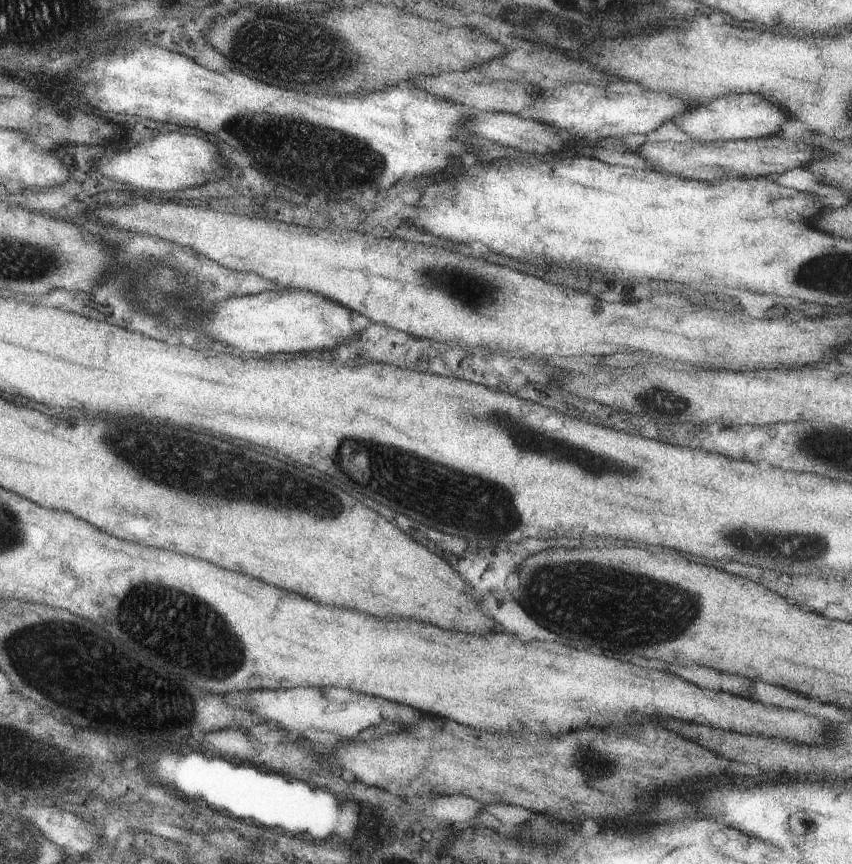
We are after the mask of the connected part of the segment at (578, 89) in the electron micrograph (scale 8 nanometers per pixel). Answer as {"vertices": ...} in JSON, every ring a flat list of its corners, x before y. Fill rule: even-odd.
{"vertices":[[565,84,539,87,537,96,525,115,535,122,543,122,555,126,561,138,585,138,595,142,599,138,607,141,609,138,621,138,631,134,646,135,666,121,671,121,677,114,683,114,690,104,684,100,673,98,663,92,639,92,630,94,615,94,607,92,597,84]]}

